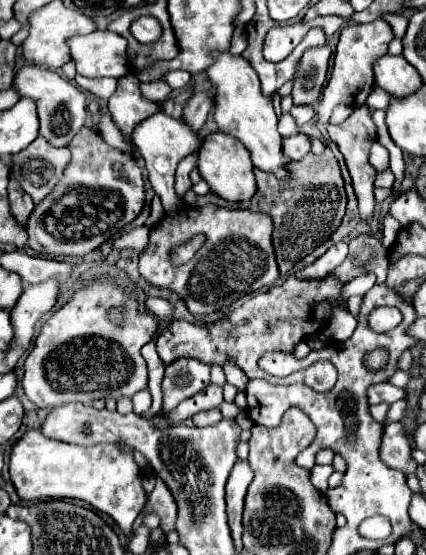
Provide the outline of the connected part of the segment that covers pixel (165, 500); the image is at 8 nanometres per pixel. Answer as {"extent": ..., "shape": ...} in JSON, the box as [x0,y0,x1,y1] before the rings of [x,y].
{"extent":[141,477,177,533],"shape":[[[157,477],[157,483],[155,483],[155,489],[149,493],[147,497],[147,503],[141,511],[141,515],[149,515],[149,513],[155,513],[159,515],[161,519],[161,529],[165,533],[169,531],[175,531],[175,513],[177,513],[177,507],[175,507],[175,501],[167,489],[167,485]]]}

